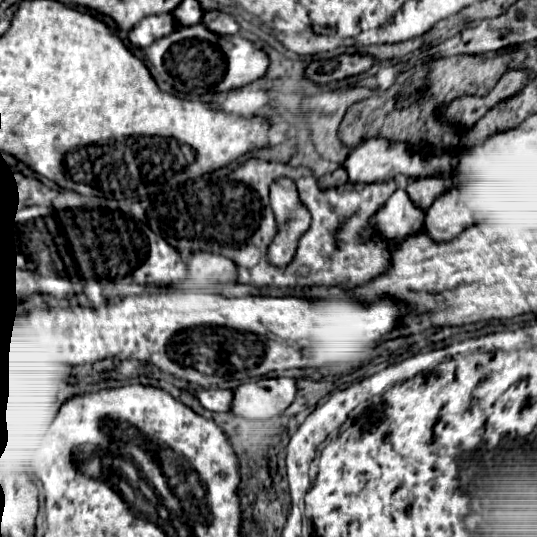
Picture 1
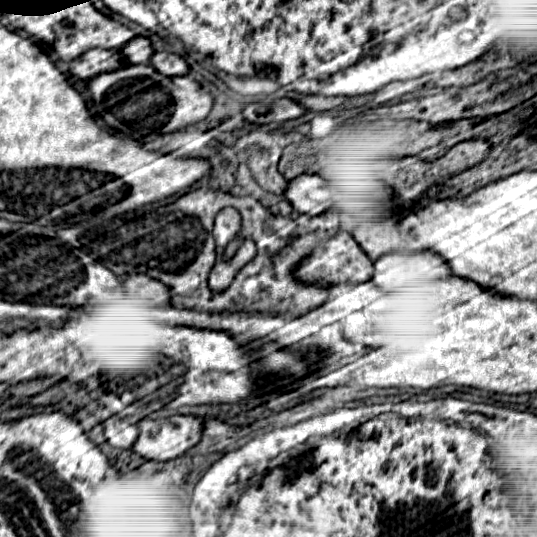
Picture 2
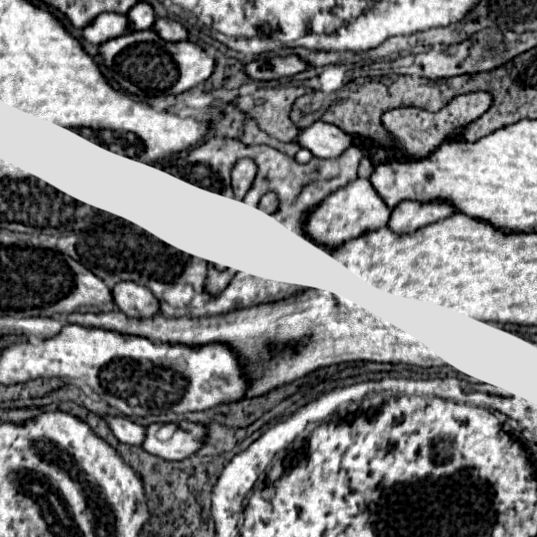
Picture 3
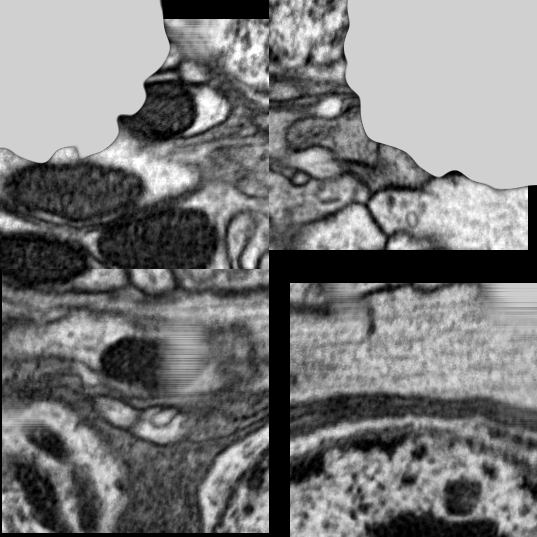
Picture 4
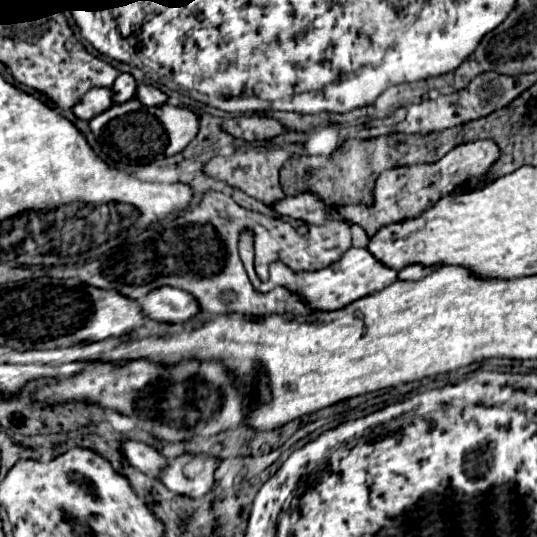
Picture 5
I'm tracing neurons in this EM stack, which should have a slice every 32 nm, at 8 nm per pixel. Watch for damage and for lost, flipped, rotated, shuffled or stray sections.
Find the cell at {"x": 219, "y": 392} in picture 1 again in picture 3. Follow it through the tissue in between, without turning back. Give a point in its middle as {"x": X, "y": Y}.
{"x": 126, "y": 430}

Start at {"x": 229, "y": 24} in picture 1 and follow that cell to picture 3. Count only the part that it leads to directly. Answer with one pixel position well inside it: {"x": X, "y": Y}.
{"x": 171, "y": 31}

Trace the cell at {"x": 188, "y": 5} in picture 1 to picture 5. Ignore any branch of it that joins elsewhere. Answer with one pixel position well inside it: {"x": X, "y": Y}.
{"x": 124, "y": 88}

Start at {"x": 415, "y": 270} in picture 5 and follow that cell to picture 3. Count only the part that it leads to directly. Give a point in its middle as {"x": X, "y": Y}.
{"x": 408, "y": 217}

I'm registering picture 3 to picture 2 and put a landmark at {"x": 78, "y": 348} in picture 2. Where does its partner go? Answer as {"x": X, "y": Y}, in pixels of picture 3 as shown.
{"x": 70, "y": 353}

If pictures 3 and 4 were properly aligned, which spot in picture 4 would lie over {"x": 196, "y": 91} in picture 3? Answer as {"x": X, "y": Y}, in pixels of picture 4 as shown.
{"x": 208, "y": 135}

